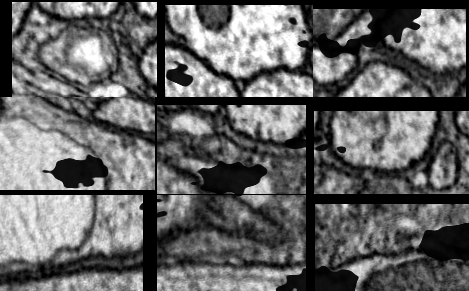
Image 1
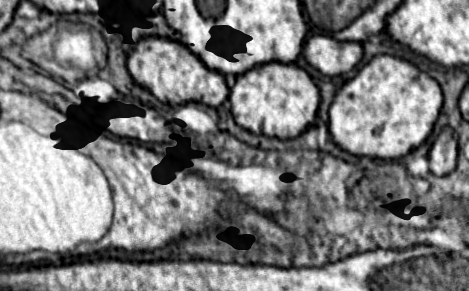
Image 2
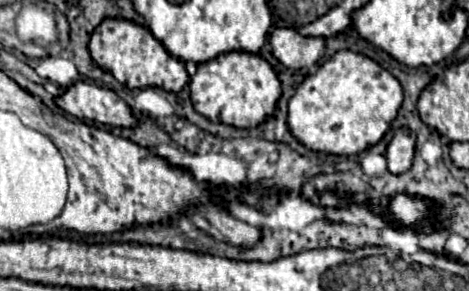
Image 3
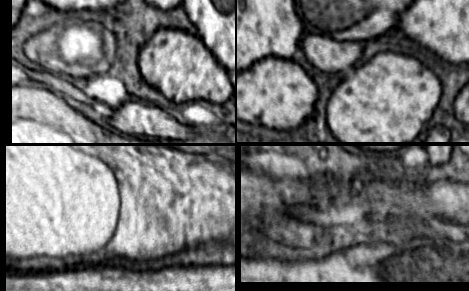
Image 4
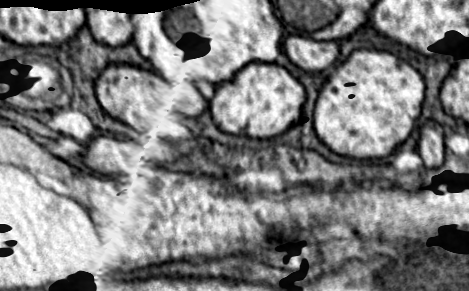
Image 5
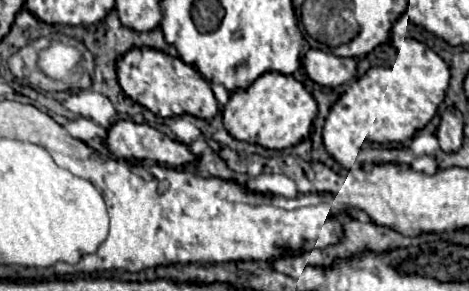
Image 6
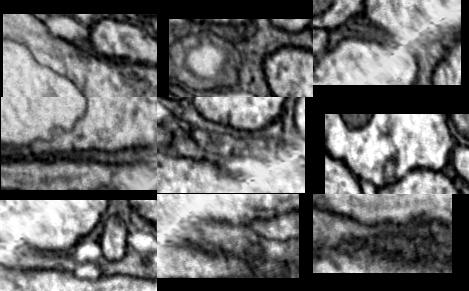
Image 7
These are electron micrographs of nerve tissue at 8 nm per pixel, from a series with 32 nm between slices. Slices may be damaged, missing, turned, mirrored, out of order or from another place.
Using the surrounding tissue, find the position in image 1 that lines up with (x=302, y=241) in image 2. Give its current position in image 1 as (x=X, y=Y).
(x=298, y=239)

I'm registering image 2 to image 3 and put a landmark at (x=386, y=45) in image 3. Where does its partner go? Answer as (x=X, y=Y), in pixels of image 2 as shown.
(x=423, y=45)

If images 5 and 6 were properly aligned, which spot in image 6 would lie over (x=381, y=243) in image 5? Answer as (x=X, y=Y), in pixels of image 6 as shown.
(x=395, y=229)

